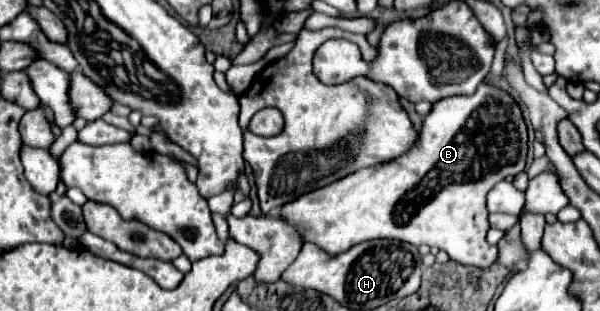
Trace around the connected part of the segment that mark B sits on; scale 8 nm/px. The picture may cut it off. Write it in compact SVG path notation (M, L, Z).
M482 83L470 97L450 97L434 103L420 129L420 141L410 153L404 153L388 163L360 169L340 181L334 181L318 191L286 203L280 215L292 225L304 243L314 243L330 255L338 255L360 241L372 239L398 239L420 245L436 245L444 249L450 259L474 267L490 267L496 259L496 245L486 243L488 211L486 193L508 175L524 171L528 153L528 131L518 103L492 85Z

